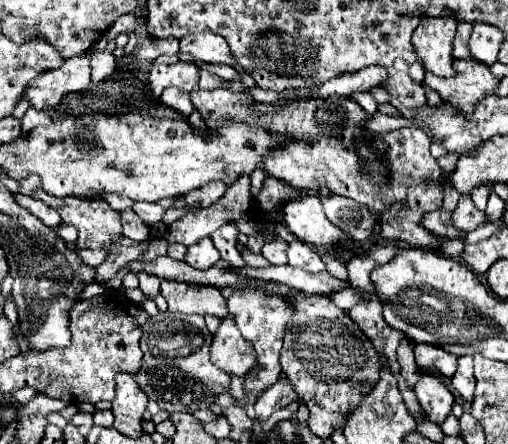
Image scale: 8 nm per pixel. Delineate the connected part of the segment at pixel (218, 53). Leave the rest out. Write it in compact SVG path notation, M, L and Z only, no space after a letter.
M198 31L192 35L186 35L180 39L180 51L190 53L192 57L206 61L206 63L224 63L234 67L240 75L248 75L246 69L242 69L236 63L236 57L232 55L226 39L222 35L216 35L214 31Z

